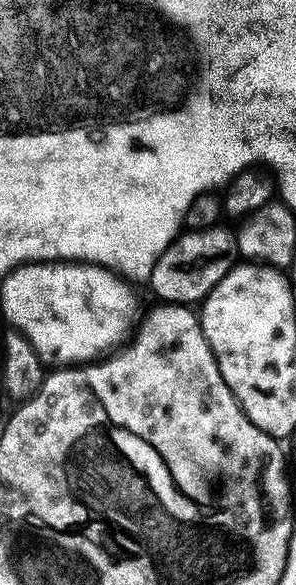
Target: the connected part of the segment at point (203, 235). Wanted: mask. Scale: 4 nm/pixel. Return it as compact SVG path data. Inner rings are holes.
M225 224L189 228L178 233L177 237L164 252L157 257L152 272L147 279L148 285L153 285L153 290L158 294L160 301L165 304L197 304L213 291L215 284L231 269L229 257L237 250L237 236L232 229L228 230Z

